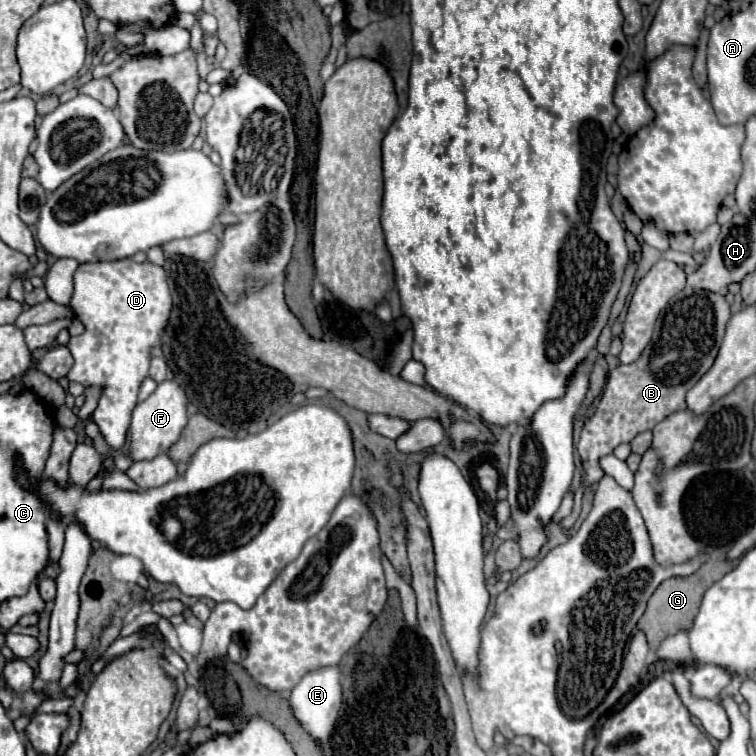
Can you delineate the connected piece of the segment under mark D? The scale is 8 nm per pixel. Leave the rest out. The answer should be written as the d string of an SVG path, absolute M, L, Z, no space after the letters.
M120 259L114 263L82 263L74 273L70 309L84 325L84 333L70 337L68 349L74 357L74 367L68 379L84 387L100 389L92 419L110 449L110 453L102 455L102 471L86 485L86 491L96 493L102 489L104 477L116 469L114 455L126 443L130 415L138 403L138 389L148 377L152 349L160 345L160 337L170 319L172 295L164 269L150 261L134 263L132 259Z

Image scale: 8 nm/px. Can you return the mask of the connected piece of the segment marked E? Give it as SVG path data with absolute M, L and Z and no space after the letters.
M338 665L320 667L320 669L306 673L300 679L300 683L292 689L292 695L288 701L290 701L290 707L294 709L296 719L302 723L302 727L308 735L312 735L314 739L328 739L334 731L338 709L342 703L342 685L340 685Z

